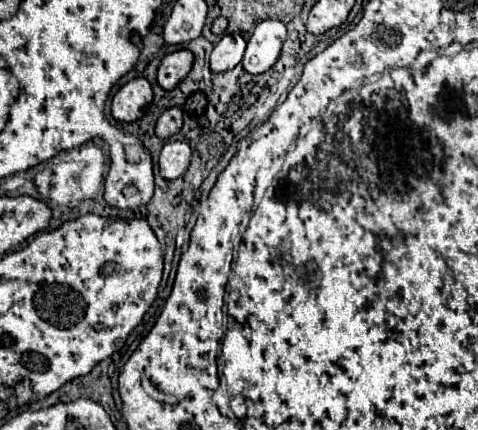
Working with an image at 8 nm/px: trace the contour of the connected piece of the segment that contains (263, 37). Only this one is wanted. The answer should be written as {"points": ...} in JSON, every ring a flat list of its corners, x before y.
{"points":[[262,20,248,40,248,48,242,58,242,66,250,74,262,74,270,70,286,40,286,26,280,20]]}

